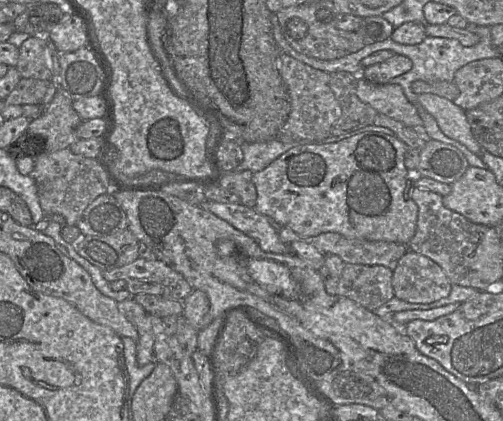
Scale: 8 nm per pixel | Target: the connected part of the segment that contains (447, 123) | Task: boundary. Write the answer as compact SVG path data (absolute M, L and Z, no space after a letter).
M430 93L419 94L418 102L435 118L447 137L462 143L481 158L482 147L471 132L465 110L453 101Z

